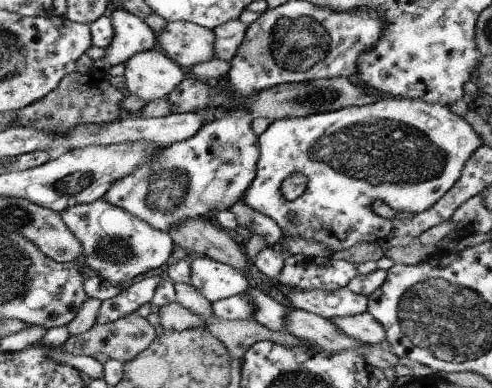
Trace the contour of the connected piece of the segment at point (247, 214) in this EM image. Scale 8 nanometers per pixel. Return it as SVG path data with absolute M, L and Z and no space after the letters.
M243 198L238 199L226 210L232 213L238 226L247 229L256 236L261 236L268 246L278 249L278 241L280 242L283 236L272 219L254 211Z

